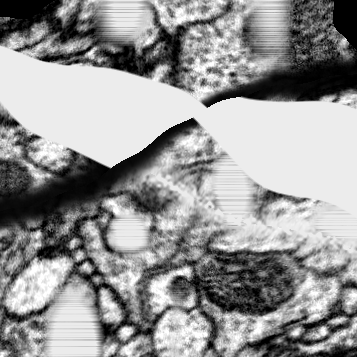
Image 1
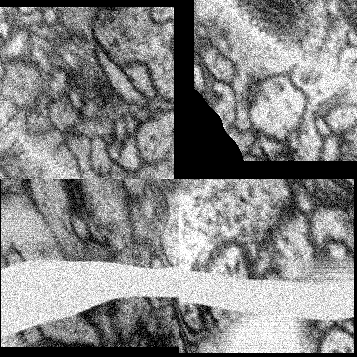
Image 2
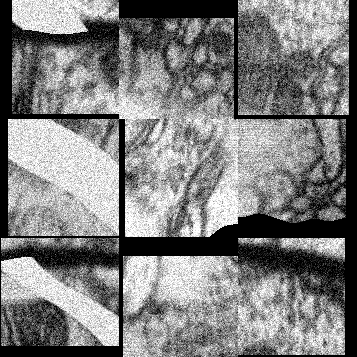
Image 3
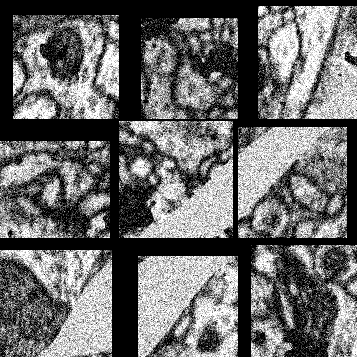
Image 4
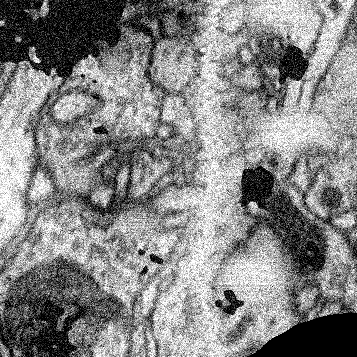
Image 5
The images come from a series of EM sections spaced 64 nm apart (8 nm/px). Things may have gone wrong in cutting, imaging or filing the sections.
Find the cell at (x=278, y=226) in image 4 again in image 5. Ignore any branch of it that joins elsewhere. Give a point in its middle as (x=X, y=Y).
(x=298, y=175)

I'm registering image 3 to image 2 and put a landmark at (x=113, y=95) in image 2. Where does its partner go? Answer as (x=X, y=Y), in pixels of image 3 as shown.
(x=141, y=64)

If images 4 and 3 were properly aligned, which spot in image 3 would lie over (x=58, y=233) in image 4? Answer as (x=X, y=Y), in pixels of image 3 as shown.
(x=312, y=307)

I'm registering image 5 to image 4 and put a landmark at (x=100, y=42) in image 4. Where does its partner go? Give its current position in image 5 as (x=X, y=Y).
(x=147, y=42)

